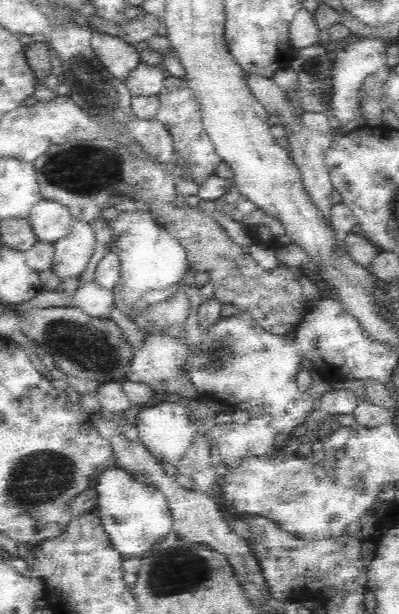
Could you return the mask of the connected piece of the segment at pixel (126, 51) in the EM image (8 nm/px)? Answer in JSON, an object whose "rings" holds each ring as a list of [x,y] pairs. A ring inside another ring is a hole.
{"rings":[[[92,32],[90,44],[106,71],[117,80],[124,82],[140,62],[135,46],[125,42],[122,37],[111,36],[105,32]]]}

